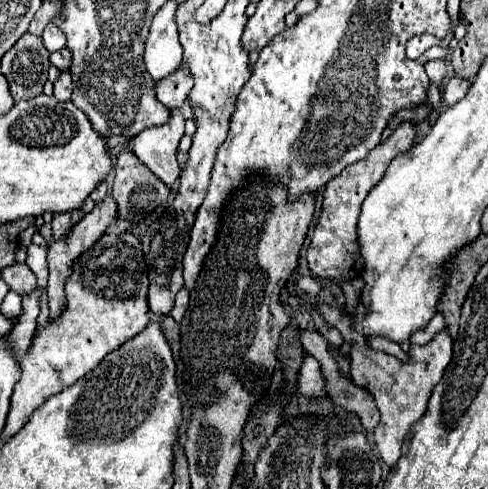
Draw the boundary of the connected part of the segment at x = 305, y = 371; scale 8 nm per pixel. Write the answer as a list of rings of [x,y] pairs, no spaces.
[[[306,357],[300,367],[300,391],[312,397],[324,395],[324,379],[320,373],[320,363],[314,357]]]

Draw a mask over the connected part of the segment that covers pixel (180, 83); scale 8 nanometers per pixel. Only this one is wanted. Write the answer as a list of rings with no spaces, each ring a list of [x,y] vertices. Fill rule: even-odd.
[[[176,69],[172,75],[160,79],[154,87],[156,91],[156,99],[168,107],[170,111],[182,107],[182,103],[186,101],[190,89],[194,85],[194,79],[190,73],[186,73],[184,69]]]

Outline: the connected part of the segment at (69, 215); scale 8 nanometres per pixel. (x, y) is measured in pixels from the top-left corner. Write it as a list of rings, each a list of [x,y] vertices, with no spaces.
[[[86,199],[84,201],[84,207],[78,207],[76,211],[64,211],[64,213],[54,213],[54,219],[52,219],[52,231],[54,231],[54,239],[66,235],[72,225],[76,225],[80,221],[82,215],[86,215],[90,209],[94,207],[94,201],[92,199]]]

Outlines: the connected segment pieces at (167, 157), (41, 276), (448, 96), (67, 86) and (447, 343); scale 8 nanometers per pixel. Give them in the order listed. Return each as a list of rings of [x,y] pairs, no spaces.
[[[174,111],[170,119],[160,127],[150,127],[132,139],[130,149],[136,157],[168,187],[174,187],[180,177],[180,167],[176,161],[178,143],[184,135],[184,117]]]
[[[30,245],[28,247],[28,259],[26,263],[30,265],[30,269],[38,275],[38,287],[46,287],[48,281],[48,265],[46,265],[46,247],[38,247],[38,245]]]
[[[452,77],[452,79],[446,83],[444,91],[442,91],[442,103],[444,103],[446,107],[458,103],[458,101],[466,95],[468,87],[470,87],[468,81],[464,81],[464,79],[460,79],[460,77]]]
[[[62,71],[62,75],[58,77],[58,81],[54,83],[54,97],[58,101],[68,101],[72,93],[72,79],[70,79],[70,71]]]
[[[324,305],[322,313],[324,313],[324,319],[328,323],[332,323],[344,335],[344,339],[352,341],[350,375],[356,385],[364,385],[374,395],[374,401],[382,413],[382,419],[374,429],[374,443],[376,443],[378,453],[384,459],[384,463],[388,467],[394,467],[400,459],[400,451],[402,451],[402,443],[404,443],[406,435],[410,433],[412,425],[424,417],[430,393],[436,387],[436,383],[442,379],[442,373],[452,359],[452,335],[448,335],[448,329],[442,329],[426,345],[412,345],[408,351],[410,361],[400,363],[396,357],[392,357],[388,353],[370,349],[366,345],[366,339],[362,339],[362,335],[352,331],[348,315],[346,313],[342,315],[340,309]]]

